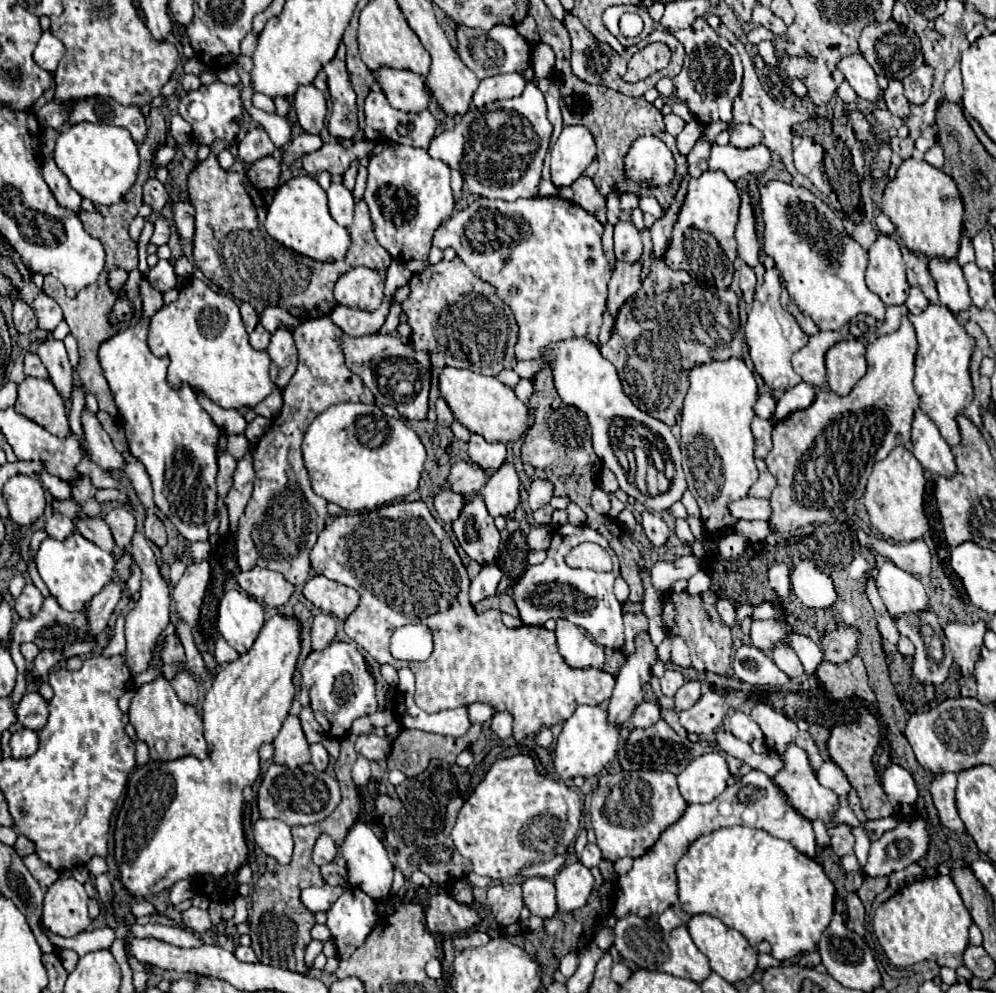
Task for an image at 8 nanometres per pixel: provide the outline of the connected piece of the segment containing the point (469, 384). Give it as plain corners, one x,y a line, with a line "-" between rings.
443,368
439,374
439,392
447,400
455,418
475,434
481,434
487,442
513,442
529,428
531,410
525,402
517,400
515,392
501,384
495,376
483,376
463,368

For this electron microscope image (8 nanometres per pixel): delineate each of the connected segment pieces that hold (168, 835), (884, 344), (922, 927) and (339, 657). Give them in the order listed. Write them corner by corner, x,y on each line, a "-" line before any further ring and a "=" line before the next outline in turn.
273,616
265,622
263,630
259,632
259,638
255,640
253,648
239,656
235,662
227,664
213,680
213,686
209,688
209,692
205,694
205,704
203,704
203,726
205,726
205,738
207,738
207,746
209,746
209,756
205,760
193,758
193,756
185,756
185,758
177,758
171,762
147,762
145,766
139,766
129,782
127,782
127,800
125,806
121,808
121,812
117,814
117,824
115,824
115,862
117,862
117,870
119,870
119,880
125,886
125,890
135,898
149,898
159,894
161,890
169,890
173,888
175,882
197,876
197,874
211,874
211,876
225,876
227,872
237,872
239,866
247,860
247,844
243,838
243,824
241,824
241,814
243,814
243,788
253,784
259,776
259,746
265,742
273,742
273,738
279,734
279,728
283,724
283,720
289,714
289,706
293,702
295,696
295,688
293,688
293,672
295,672
295,664
297,664
297,656
299,656
299,622
295,618
287,618
287,616
=
903,318
897,332
881,336
867,346
867,374
855,384
847,398
837,396
831,390
821,390
809,408
797,410
789,418
775,424
773,448
765,458
767,470
777,478
777,486
769,498
773,512
767,522
769,528
777,532
791,532
805,524
829,522
839,512
849,510
863,496
873,464
911,438
913,412
919,408
919,396
913,388
915,350
917,342
913,326
907,318
=
935,876
935,878
921,878
915,880
913,884
907,884
901,888
893,898
877,906
877,912
873,916
873,930
883,946
887,958
895,966
911,966
921,960
935,960
939,966
949,966
949,968
959,968
963,964
963,952
969,946
969,926
973,924
971,914
967,906
963,904
951,876
=
333,640
329,648
323,648
319,652
311,650
309,656
303,662
301,676
303,676
303,684
307,686
309,696
311,696
313,714
315,714
317,722
323,726
325,734
331,736
331,738
337,738
337,740
345,738
349,728
351,728
351,724
353,724
353,720
357,720
359,716
367,716
367,714
375,712
375,678
367,670
361,652
353,644
349,644
349,642
335,642

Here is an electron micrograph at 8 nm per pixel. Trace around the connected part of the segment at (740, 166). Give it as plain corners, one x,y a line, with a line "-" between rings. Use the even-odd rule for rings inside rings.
713,144
709,156
709,170
721,170
733,182
747,174
765,172
771,166
771,152
765,144
757,144
753,148
735,148
733,144
719,146

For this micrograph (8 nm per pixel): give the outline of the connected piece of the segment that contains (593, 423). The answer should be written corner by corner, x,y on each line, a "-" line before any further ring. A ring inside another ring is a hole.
571,338
571,340
565,340
565,342
553,344
553,346
551,346
541,358
537,358
537,360
517,362
513,370
515,370
521,378
531,378
531,376
535,376
535,374
541,370
541,366
543,366
545,362
551,362
551,366
553,366
555,388
557,388
561,400
563,400
565,404
573,404
575,408
579,408
579,410
587,416
589,426
591,426
591,432
593,432
591,436
593,436
595,454
597,454
597,456
601,458
601,462
617,476
619,488
621,488
623,492
627,492
629,496
633,496
633,498
635,498
637,502
641,502
643,506
647,506
649,510
657,510
657,512
669,510
669,508
673,506
673,502
681,500
683,492
687,490
687,482
685,482
685,474
683,474
683,468
681,468
681,452
679,452
679,444
677,444
675,436
671,434
671,430
669,430
667,424
663,424
661,420
655,420
653,416
647,416
647,412
639,410
639,408
631,402
631,398
623,392
623,388
621,388
621,384
619,384
619,376
617,376
615,366
613,366
609,360
605,360
605,358
601,356
599,348
597,348
595,344
591,344
587,338
-
615,418
625,418
625,420
641,422
641,424
647,426
651,432
655,432
655,434
659,434
659,436
663,438
665,446
669,448
669,456
671,456
673,464
675,464
675,470
677,470
677,474
675,474
675,478
673,478
673,482
671,482
669,492
659,494
659,496
645,496
643,492
639,492
639,488
637,488
635,484
631,484
631,482
627,480
627,472
621,468
621,464
619,464
619,460
617,460
617,456
613,454
611,444
609,444
609,426
613,424

